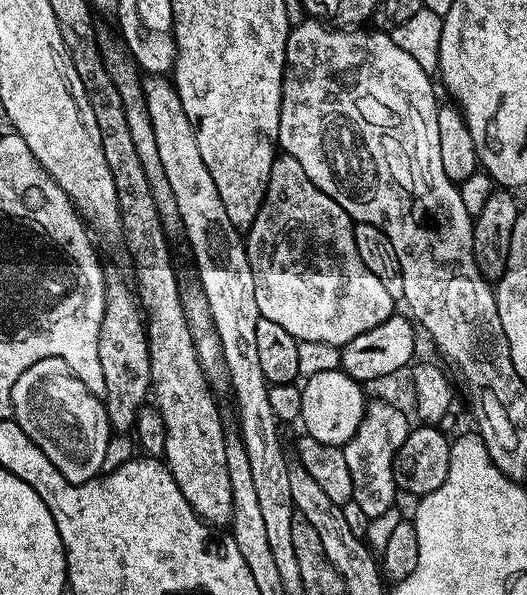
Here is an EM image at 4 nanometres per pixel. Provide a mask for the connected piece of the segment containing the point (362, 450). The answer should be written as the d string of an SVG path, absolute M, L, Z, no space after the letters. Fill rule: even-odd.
M369 399L358 430L342 445L346 454L346 466L350 469L352 479L351 500L358 502L362 514L366 514L369 521L376 522L379 516L386 515L391 510L396 496L398 497L392 473L394 454L398 454L398 446L406 442L409 431L410 423L408 424L402 409L395 408L384 400Z

